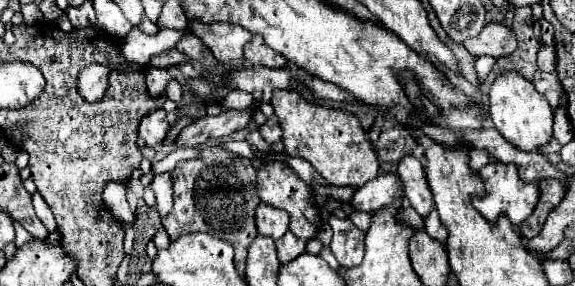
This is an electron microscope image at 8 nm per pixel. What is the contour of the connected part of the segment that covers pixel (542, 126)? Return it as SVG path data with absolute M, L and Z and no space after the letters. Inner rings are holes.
M501 74L489 92L489 118L497 132L519 150L539 150L553 138L553 110L531 82L517 74Z

